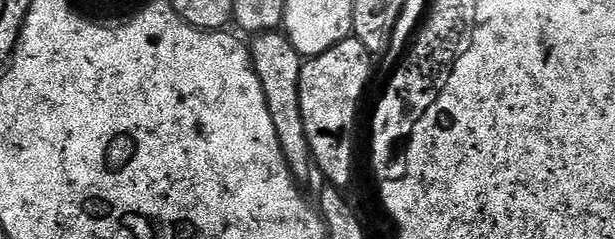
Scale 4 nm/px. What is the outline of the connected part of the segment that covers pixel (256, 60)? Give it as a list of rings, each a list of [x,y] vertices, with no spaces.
[[[272,31],[256,33],[250,38],[251,62],[255,68],[257,79],[261,79],[261,91],[265,91],[265,103],[269,107],[269,115],[273,118],[273,128],[277,131],[277,143],[281,143],[281,151],[291,168],[291,174],[300,183],[306,183],[313,174],[311,148],[309,139],[305,135],[305,119],[301,119],[301,71],[304,58],[300,57],[297,47],[287,37],[286,32]]]

